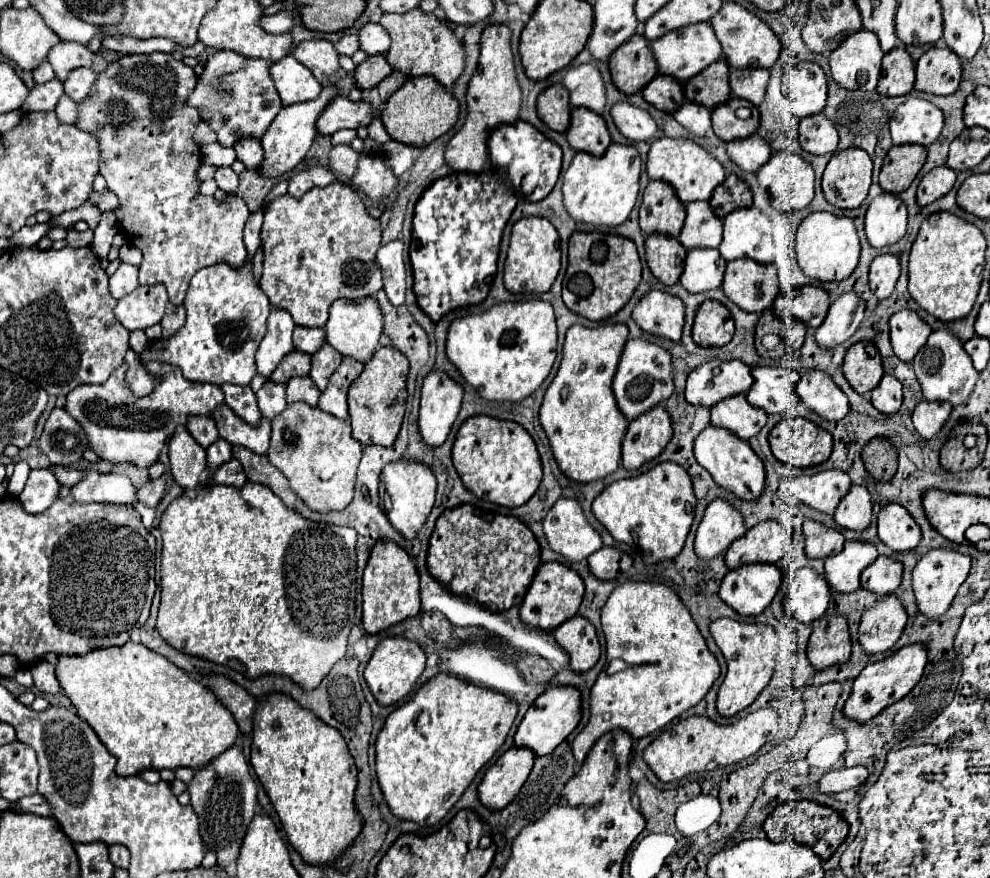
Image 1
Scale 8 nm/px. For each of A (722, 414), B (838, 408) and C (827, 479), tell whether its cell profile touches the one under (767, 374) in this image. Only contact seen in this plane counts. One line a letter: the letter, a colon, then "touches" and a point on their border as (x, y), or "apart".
A: touches (755, 405)
B: touches (797, 391)
C: apart

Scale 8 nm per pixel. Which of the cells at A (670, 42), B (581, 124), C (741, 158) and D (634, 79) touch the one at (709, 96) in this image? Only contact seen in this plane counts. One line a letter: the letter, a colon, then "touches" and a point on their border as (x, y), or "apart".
A: touches (702, 69)
B: apart
C: apart
D: apart

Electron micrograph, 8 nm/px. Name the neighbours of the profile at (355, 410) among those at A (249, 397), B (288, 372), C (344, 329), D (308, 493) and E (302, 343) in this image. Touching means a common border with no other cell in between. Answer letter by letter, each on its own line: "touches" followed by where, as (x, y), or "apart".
A: apart
B: apart
C: touches (372, 356)
D: touches (354, 437)
E: apart

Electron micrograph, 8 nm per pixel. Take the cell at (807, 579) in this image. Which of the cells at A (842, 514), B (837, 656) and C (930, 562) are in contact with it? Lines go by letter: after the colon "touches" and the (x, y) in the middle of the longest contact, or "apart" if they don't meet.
A: apart
B: touches (817, 619)
C: apart

